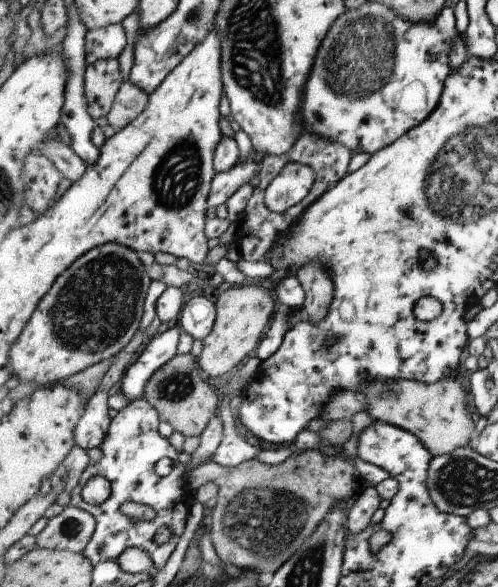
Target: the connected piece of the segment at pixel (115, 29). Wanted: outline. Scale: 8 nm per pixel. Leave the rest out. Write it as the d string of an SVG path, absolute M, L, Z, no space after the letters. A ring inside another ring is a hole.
M120 24L88 31L85 37L88 64L105 58L118 57L128 44L126 30Z

